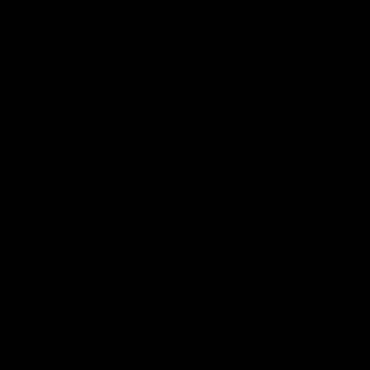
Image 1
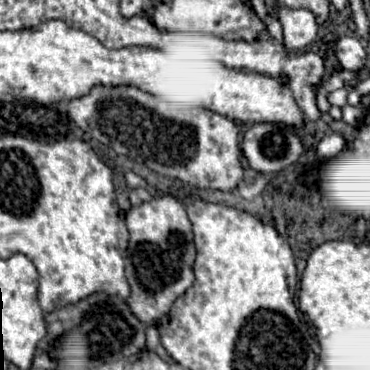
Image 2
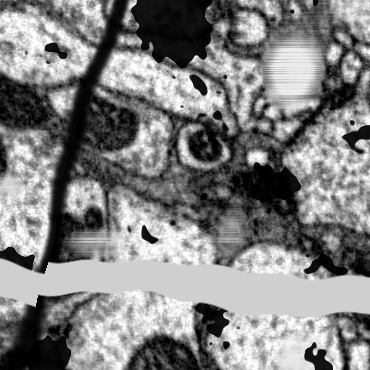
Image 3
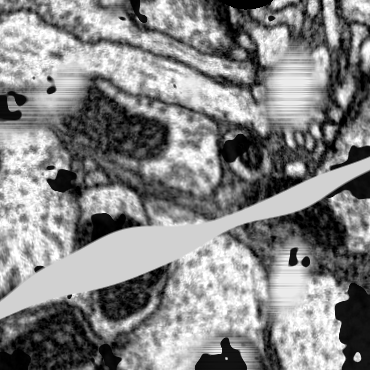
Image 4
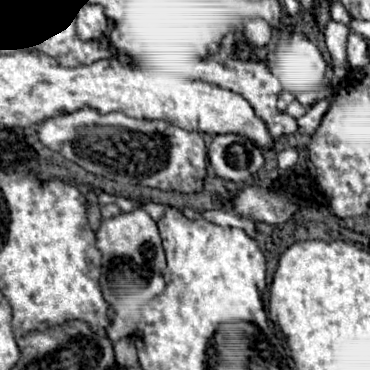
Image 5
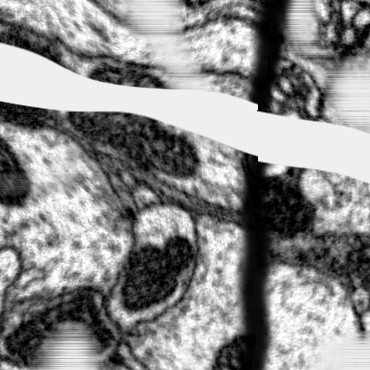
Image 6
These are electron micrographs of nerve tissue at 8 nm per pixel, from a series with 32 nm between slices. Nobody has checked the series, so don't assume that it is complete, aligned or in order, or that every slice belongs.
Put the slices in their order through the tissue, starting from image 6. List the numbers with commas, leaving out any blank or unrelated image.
6, 4, 2, 3, 5

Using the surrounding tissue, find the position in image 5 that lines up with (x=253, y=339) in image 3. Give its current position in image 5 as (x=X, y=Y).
(x=314, y=299)

